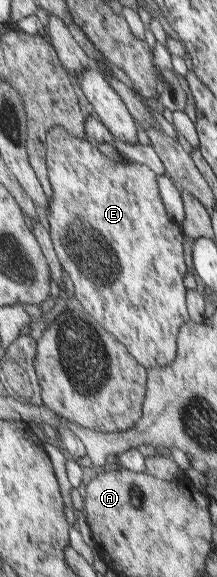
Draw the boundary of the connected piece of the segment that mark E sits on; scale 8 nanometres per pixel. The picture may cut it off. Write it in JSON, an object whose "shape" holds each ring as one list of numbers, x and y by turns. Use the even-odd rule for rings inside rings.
{"shape":[[54,127,50,133,46,166,53,182,54,196,44,220,51,230,61,265,73,285,73,298,141,366,168,365,175,356,179,326,189,320,182,279,190,266,183,262,179,226,167,217,159,199,155,174,143,164,125,160,112,162,97,150,95,144,72,136,62,127]]}

